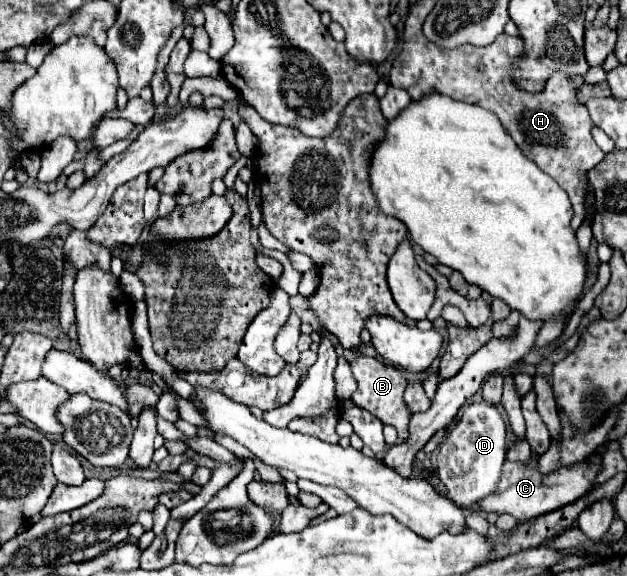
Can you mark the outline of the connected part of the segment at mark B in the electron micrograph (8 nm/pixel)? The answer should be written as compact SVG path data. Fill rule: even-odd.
M359 355L357 359L353 359L351 369L353 369L353 377L355 377L357 385L359 385L357 391L351 395L351 401L357 407L363 407L369 413L373 413L383 423L393 425L397 429L397 433L399 433L399 441L405 441L409 437L411 411L407 409L407 405L403 401L403 391L407 387L407 379L405 379L403 371L399 367L385 365L385 363L377 361L375 357L365 357L365 355Z

